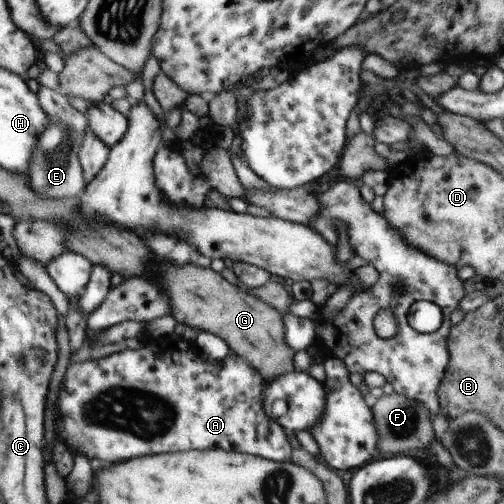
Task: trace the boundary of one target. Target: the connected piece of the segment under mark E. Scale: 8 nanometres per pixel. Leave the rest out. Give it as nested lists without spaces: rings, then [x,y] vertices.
[[[39,87],[37,98],[45,114],[49,114],[50,123],[46,130],[38,136],[34,155],[28,158],[28,176],[30,185],[40,196],[47,198],[71,198],[79,195],[84,189],[85,182],[78,161],[78,150],[84,133],[88,130],[86,116],[79,112],[73,103],[60,91],[47,87]]]

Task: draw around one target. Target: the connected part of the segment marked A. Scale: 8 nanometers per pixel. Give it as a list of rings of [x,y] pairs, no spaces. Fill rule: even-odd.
[[[165,336],[157,340],[147,340],[136,349],[126,348],[100,359],[68,363],[61,390],[53,400],[57,400],[53,408],[59,412],[57,434],[63,442],[69,438],[73,446],[87,446],[89,442],[89,448],[71,448],[71,452],[85,452],[85,458],[95,458],[103,462],[119,462],[133,456],[191,448],[223,448],[233,452],[247,452],[275,462],[289,461],[293,449],[287,441],[287,430],[278,421],[268,417],[262,408],[263,386],[264,382],[253,366],[232,352],[217,363],[207,362],[199,356],[194,345],[189,346],[187,341],[181,342],[181,338]],[[149,432],[155,432],[159,442],[137,440],[137,436],[149,436]]]

